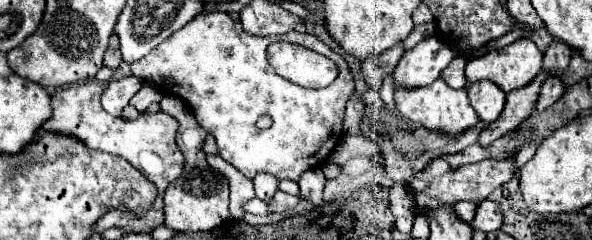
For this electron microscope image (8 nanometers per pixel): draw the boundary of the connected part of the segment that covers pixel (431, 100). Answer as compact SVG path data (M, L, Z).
M438 78L434 84L420 86L420 88L398 88L394 94L394 102L396 102L396 110L404 118L420 122L422 126L428 126L432 130L444 130L448 134L462 132L480 120L468 102L466 90L464 88L454 90L442 78Z

